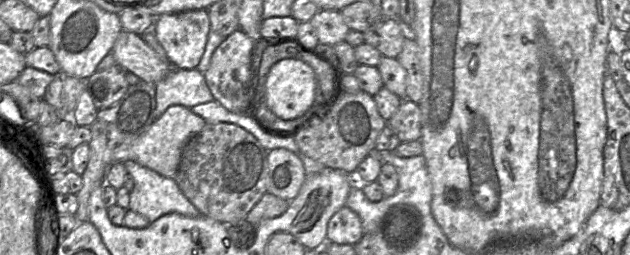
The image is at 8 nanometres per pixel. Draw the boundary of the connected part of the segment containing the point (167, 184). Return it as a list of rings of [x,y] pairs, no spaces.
[[[128,160],[124,163],[134,179],[129,209],[144,216],[150,223],[169,213],[198,217],[199,210],[185,197],[174,179]]]

